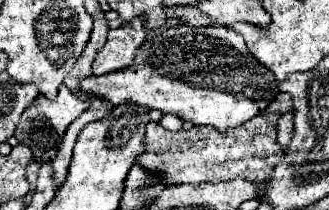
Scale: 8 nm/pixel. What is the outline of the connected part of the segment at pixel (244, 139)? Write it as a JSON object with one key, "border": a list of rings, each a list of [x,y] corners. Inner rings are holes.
{"border":[[[257,115],[249,123],[229,131],[213,131],[211,127],[193,127],[189,131],[167,131],[159,123],[149,123],[145,133],[147,151],[139,155],[137,165],[145,171],[155,173],[163,179],[165,185],[201,185],[201,183],[219,183],[245,179],[261,183],[269,177],[273,167],[285,157],[277,143],[277,115]]]}

